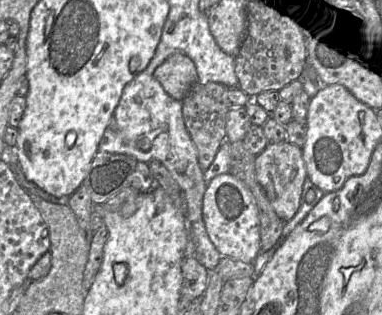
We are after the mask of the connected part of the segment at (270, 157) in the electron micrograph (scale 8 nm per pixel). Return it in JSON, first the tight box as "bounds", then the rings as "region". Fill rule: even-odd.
{"bounds":[256,140,307,222],"region":[[[288,140],[269,143],[265,150],[256,156],[256,178],[265,190],[276,214],[285,222],[290,221],[300,207],[301,193],[307,170],[302,149]]]}

